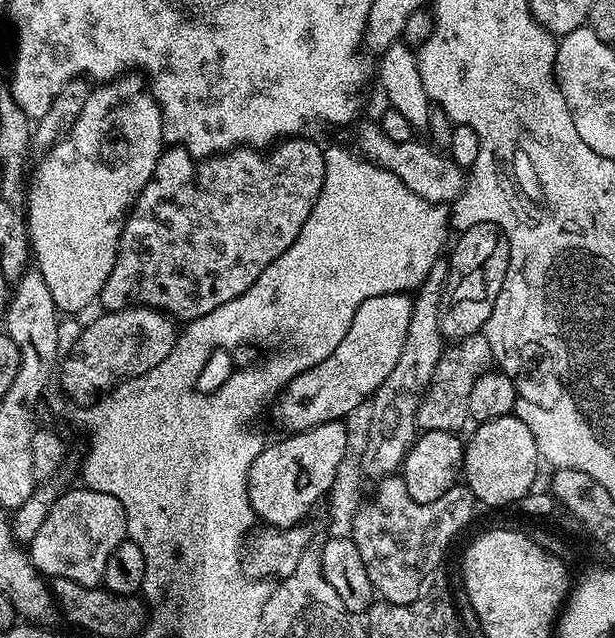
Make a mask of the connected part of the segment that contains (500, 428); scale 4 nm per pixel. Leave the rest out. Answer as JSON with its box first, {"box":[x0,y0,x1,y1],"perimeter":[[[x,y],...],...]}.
{"box":[464,414,539,506],"perimeter":[[[508,414],[490,422],[480,423],[465,442],[464,485],[469,487],[474,499],[485,506],[509,506],[519,503],[534,489],[539,455],[535,436],[523,420]]]}

